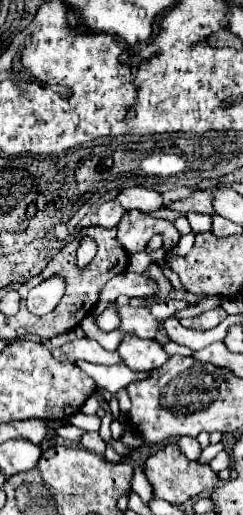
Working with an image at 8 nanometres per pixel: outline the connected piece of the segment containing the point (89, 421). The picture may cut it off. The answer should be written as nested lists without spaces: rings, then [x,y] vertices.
[[[75,413],[69,421],[75,427],[85,429],[85,431],[99,431],[99,425],[101,425],[101,419],[97,415],[83,415],[83,413]]]

